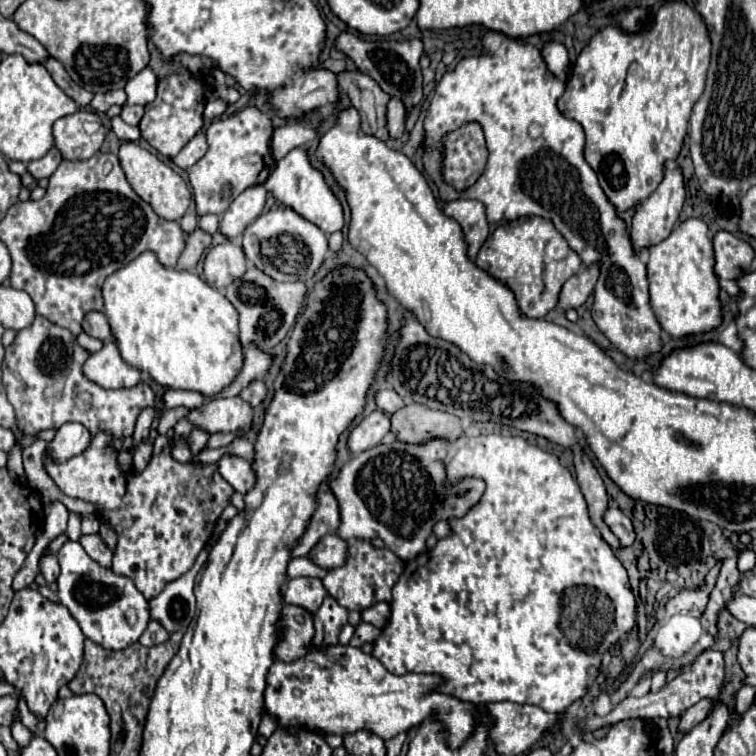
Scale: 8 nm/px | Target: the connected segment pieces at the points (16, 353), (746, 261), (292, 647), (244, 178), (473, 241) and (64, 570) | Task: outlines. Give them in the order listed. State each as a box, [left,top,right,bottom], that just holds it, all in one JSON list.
[[3,316,155,440],[713,232,753,280],[273,604,313,662],[187,106,275,216],[443,200,489,260],[57,540,149,650]]

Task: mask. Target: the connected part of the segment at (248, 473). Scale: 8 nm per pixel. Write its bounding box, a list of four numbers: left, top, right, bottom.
[219,456,257,494]

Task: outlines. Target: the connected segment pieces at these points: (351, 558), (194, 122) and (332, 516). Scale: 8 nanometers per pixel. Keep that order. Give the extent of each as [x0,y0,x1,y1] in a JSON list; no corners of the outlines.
[[323,540,403,610],[139,68,207,158],[291,488,339,558]]

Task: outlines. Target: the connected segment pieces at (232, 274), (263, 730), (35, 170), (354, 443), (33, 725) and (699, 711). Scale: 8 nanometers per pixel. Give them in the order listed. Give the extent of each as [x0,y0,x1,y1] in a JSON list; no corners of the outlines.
[[203,242,247,290],[258,714,278,738],[27,148,63,180],[347,412,389,454],[19,698,43,734],[677,698,713,734]]

